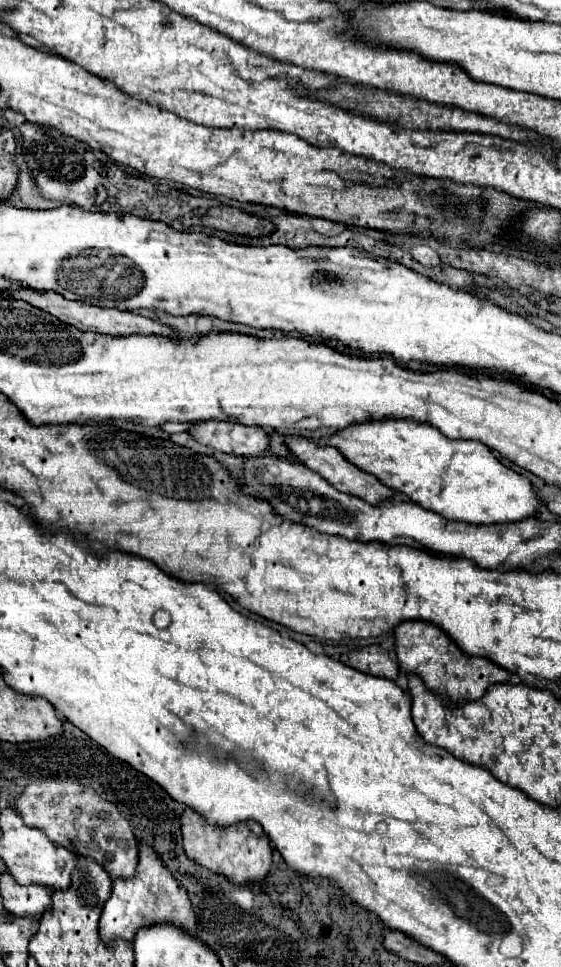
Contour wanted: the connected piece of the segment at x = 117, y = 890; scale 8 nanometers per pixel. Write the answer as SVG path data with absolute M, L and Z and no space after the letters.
M140 844L136 874L132 878L116 878L112 884L112 896L104 904L100 918L100 938L108 944L114 944L116 940L132 942L140 928L162 920L172 922L182 930L186 930L188 934L196 936L196 918L186 888L182 888L182 884L178 884L178 880L170 874L170 870L162 864L162 860L158 860L154 848Z

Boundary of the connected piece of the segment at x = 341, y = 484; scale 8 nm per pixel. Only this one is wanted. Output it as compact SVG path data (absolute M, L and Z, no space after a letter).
M286 438L286 446L290 448L290 452L302 462L306 464L308 468L312 468L314 472L318 472L326 482L330 482L336 490L342 490L346 494L352 494L352 496L358 496L370 504L380 504L382 500L390 500L390 498L396 498L396 492L392 488L386 488L384 484L378 482L376 476L372 474L366 474L362 470L358 470L356 466L352 466L336 448L332 446L316 446L316 442L308 440L308 438Z

